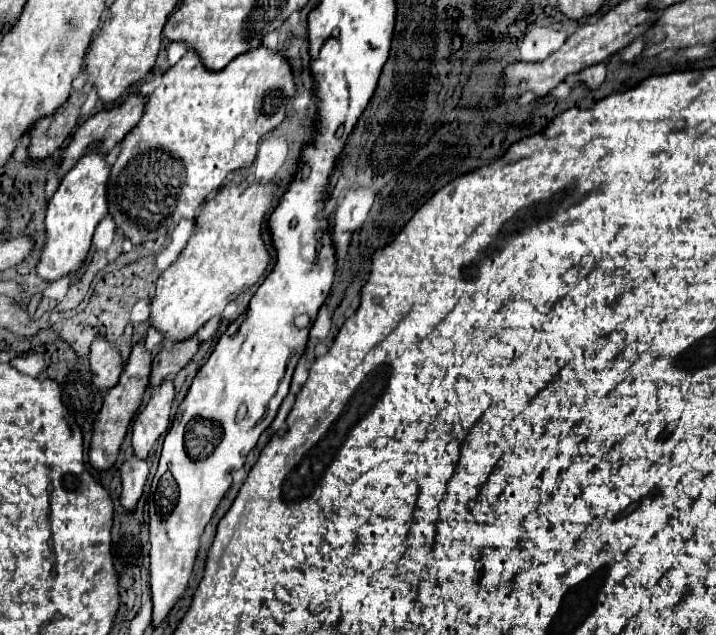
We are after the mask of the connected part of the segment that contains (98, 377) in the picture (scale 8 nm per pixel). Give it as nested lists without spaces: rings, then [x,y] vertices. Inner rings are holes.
[[[97,337],[91,345],[89,363],[91,363],[93,383],[99,391],[107,391],[117,385],[119,375],[123,371],[123,359],[115,345],[111,345],[103,337]]]

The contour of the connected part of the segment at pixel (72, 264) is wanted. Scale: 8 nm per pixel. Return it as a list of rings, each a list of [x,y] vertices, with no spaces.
[[[87,153],[83,155],[77,165],[63,177],[59,189],[51,197],[47,205],[45,217],[45,247],[37,261],[37,275],[47,281],[59,281],[67,275],[75,275],[91,249],[91,237],[99,221],[107,215],[107,179],[109,179],[109,165],[105,163],[105,155],[101,153]]]

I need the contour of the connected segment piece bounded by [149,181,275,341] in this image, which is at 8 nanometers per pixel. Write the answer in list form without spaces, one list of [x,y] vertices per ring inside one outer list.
[[[227,183],[201,205],[191,239],[179,259],[159,275],[157,291],[151,297],[149,323],[165,339],[189,339],[211,317],[221,315],[227,303],[261,279],[271,259],[261,239],[261,221],[271,209],[273,193],[273,183]]]

